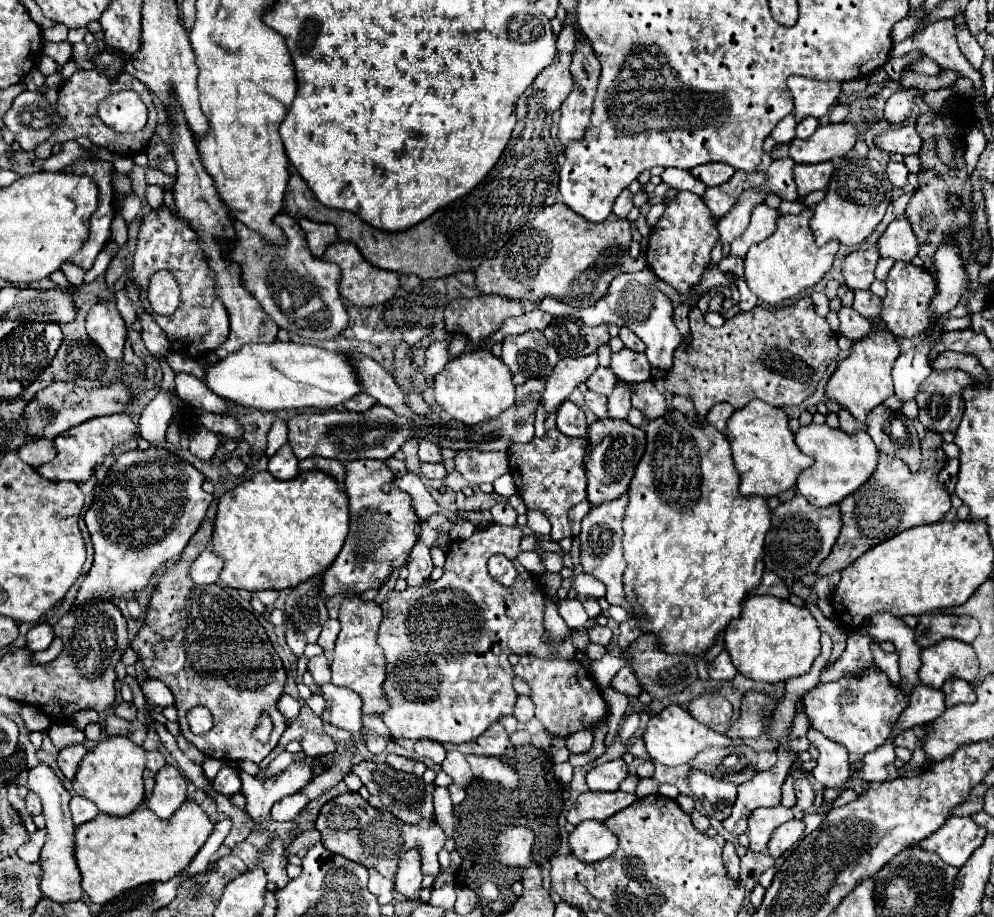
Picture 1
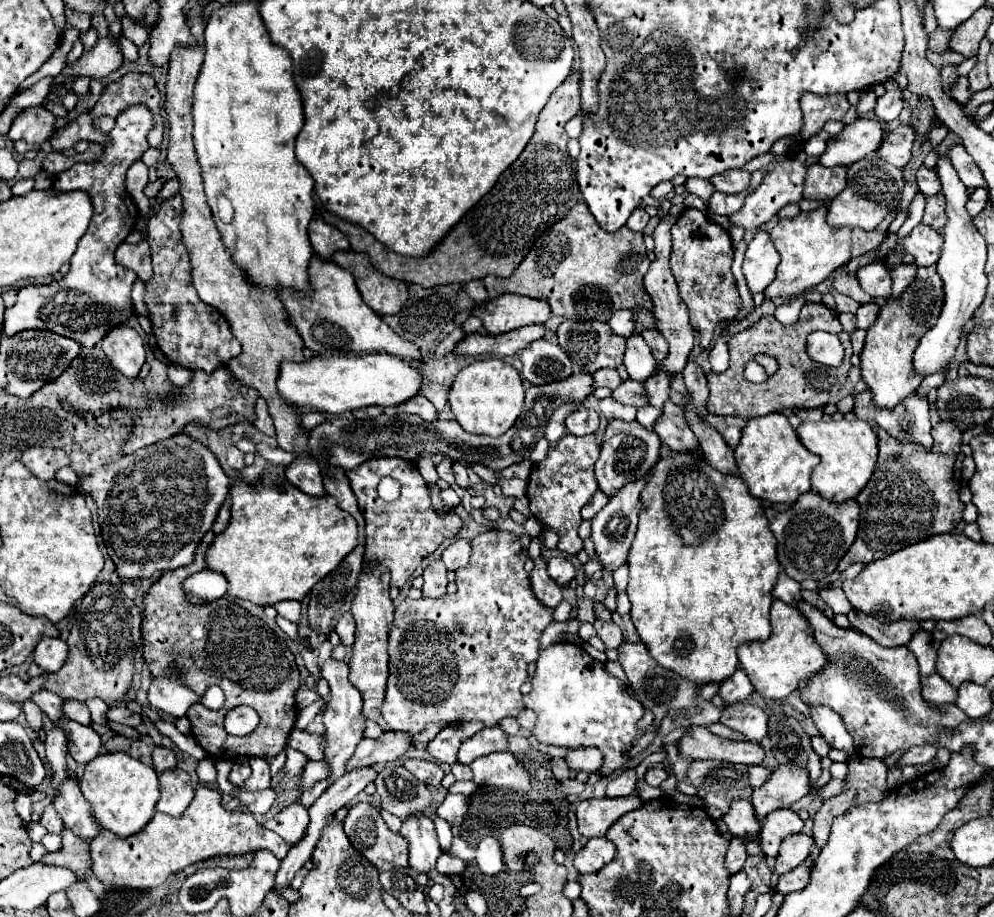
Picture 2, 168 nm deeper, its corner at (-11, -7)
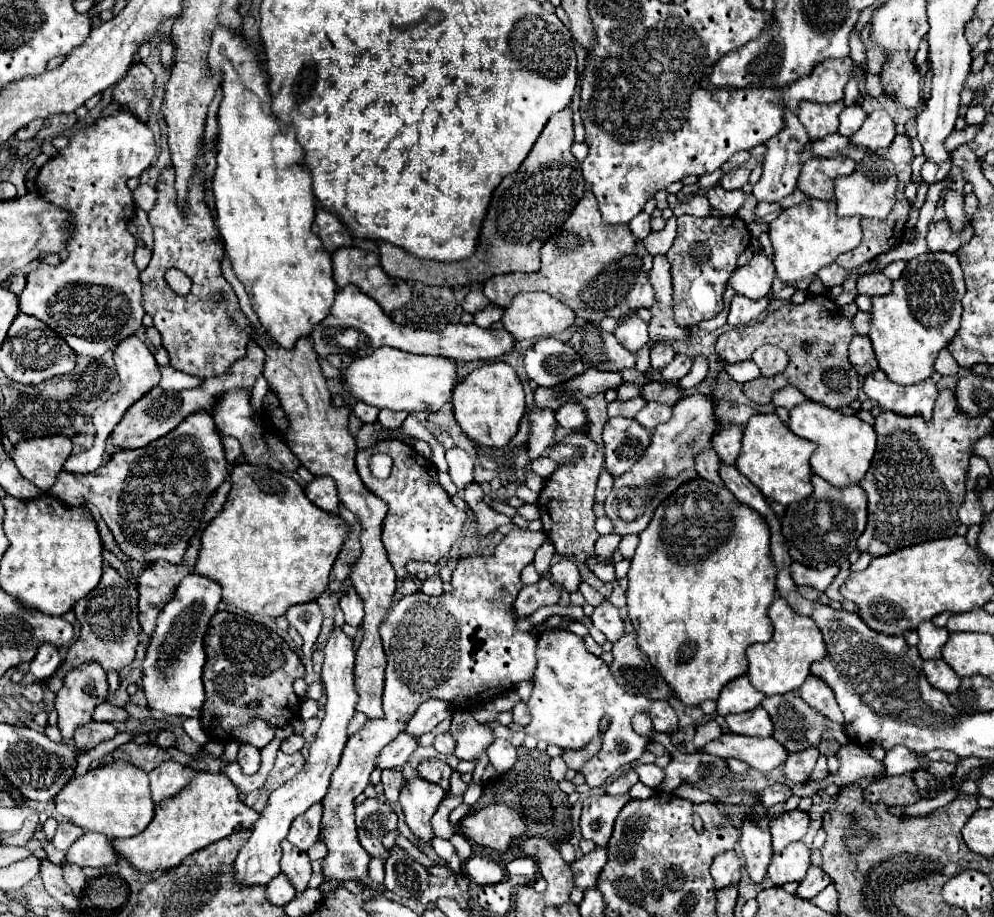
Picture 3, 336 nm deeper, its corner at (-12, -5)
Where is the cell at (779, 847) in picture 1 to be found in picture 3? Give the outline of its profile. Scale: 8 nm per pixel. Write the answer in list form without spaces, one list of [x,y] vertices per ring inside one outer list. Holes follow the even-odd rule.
[[[803,841],[789,843],[781,853],[775,853],[767,873],[773,887],[783,887],[785,883],[793,883],[793,881],[799,883],[811,865],[809,855],[811,851],[805,847]]]

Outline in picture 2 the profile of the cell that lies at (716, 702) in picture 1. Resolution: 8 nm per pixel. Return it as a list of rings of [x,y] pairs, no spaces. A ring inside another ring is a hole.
[[[744,703],[728,705],[720,717],[720,723],[746,735],[748,741],[760,741],[768,733],[766,721],[768,721],[768,717],[760,707],[744,705]]]

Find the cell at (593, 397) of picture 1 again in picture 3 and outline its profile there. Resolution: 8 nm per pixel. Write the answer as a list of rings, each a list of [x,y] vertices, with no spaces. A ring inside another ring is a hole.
[[[637,395],[635,399],[629,399],[629,401],[613,401],[607,407],[607,415],[609,417],[635,417],[635,413],[639,409],[643,409],[645,405],[647,405],[647,401],[641,395]]]

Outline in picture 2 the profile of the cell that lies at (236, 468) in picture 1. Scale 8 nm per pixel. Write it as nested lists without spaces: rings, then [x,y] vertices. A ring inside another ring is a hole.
[[[230,447],[228,449],[228,465],[236,471],[242,471],[244,469],[244,453],[238,451],[236,447]]]

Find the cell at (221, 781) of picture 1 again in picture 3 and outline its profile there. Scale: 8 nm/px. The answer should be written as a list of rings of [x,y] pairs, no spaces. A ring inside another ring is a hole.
[[[241,743],[237,761],[239,761],[245,775],[253,775],[253,773],[257,773],[259,763],[261,763],[261,751],[249,743]]]

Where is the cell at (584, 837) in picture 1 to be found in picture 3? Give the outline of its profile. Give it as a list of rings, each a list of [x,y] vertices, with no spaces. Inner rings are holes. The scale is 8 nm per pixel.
[[[597,847],[595,851],[573,861],[571,871],[575,875],[575,887],[579,887],[583,891],[593,889],[597,885],[599,873],[605,863],[607,863],[607,849],[605,847]]]

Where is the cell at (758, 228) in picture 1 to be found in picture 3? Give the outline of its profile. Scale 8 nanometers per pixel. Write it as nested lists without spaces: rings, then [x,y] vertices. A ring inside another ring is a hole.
[[[759,251],[753,255],[753,259],[745,267],[739,267],[737,271],[733,271],[727,285],[733,287],[737,295],[757,301],[765,297],[767,293],[771,293],[773,279],[775,279],[773,263],[769,261],[765,253]]]

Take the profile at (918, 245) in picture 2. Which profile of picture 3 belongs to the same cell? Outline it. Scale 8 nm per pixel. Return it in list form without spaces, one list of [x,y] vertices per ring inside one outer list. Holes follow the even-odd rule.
[[[935,221],[929,223],[929,233],[927,233],[927,245],[929,251],[947,251],[955,253],[961,245],[965,245],[973,237],[973,227],[969,223],[969,229],[965,233],[953,233],[949,229],[949,221]]]

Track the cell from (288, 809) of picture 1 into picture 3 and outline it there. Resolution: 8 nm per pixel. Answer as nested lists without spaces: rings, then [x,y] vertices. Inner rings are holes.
[[[315,803],[311,809],[307,809],[305,813],[301,813],[299,817],[295,817],[295,821],[291,823],[291,829],[289,829],[287,839],[299,851],[307,851],[317,841],[321,813],[323,813],[323,805],[321,803]]]

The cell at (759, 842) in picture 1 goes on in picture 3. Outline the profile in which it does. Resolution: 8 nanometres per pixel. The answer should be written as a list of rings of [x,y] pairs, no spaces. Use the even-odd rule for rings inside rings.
[[[801,809],[783,813],[781,817],[773,819],[769,825],[773,837],[773,851],[779,853],[785,845],[799,841],[807,833],[807,827],[809,827],[809,815]]]

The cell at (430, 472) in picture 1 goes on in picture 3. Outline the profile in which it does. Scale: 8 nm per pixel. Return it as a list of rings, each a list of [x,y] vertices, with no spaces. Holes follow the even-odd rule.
[[[459,447],[447,449],[447,463],[449,463],[449,475],[453,483],[459,489],[465,489],[473,481],[473,461],[469,453]]]

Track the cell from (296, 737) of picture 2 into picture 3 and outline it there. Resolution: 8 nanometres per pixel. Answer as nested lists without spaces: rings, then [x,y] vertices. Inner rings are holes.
[[[291,735],[291,737],[287,737],[287,739],[281,743],[281,751],[287,753],[287,755],[293,755],[293,753],[301,751],[303,745],[305,745],[305,739],[303,739],[301,735]]]

